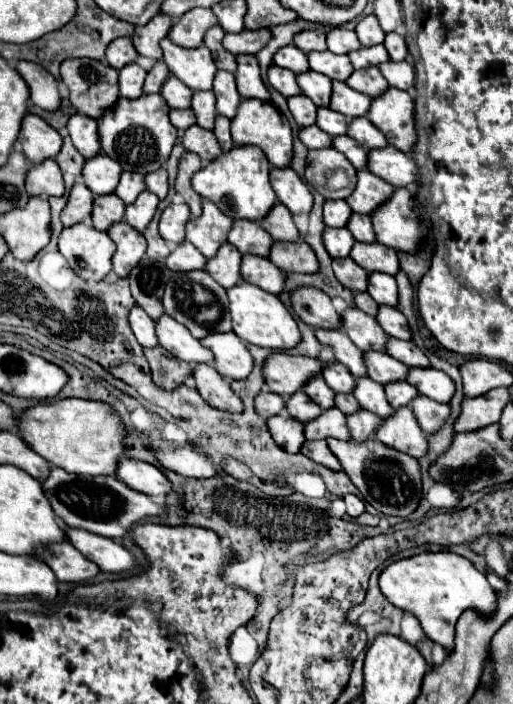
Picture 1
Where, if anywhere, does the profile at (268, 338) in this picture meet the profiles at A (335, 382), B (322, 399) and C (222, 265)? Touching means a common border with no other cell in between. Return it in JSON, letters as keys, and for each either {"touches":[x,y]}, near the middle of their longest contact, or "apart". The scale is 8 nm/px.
{"A":"apart","B":"apart","C":{"touches":[235,285]}}

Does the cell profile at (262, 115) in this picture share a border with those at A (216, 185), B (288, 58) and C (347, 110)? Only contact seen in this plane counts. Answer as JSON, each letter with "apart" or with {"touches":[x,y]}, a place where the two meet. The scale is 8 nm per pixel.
{"A":{"touches":[260,149]},"B":"apart","C":"apart"}

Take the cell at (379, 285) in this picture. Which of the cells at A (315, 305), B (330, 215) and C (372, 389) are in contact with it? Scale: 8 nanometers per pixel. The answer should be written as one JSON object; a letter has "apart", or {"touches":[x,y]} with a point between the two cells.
{"A":"apart","B":"apart","C":"apart"}

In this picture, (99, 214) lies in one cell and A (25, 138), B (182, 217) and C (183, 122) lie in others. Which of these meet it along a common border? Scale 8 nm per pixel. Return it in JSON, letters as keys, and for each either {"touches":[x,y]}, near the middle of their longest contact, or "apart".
{"A":"apart","B":"apart","C":"apart"}

